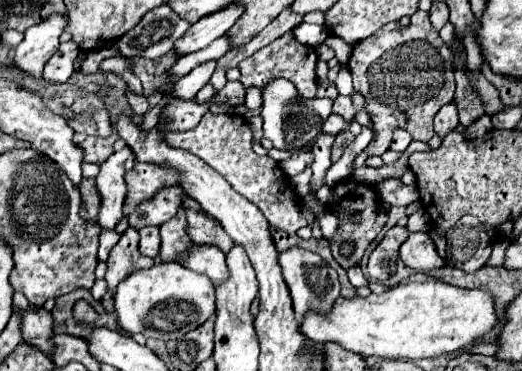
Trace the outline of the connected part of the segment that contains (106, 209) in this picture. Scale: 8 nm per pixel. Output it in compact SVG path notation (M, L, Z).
M128 146L114 152L102 166L96 176L96 188L100 194L100 214L96 224L100 228L114 230L116 224L122 220L122 204L126 196L126 182L124 172L134 166L134 154Z

